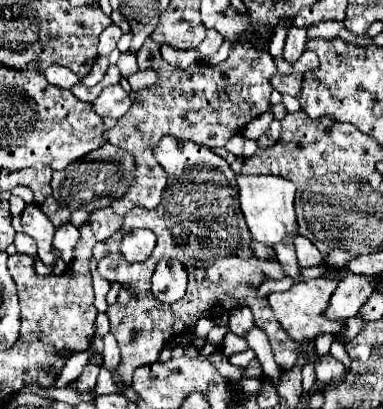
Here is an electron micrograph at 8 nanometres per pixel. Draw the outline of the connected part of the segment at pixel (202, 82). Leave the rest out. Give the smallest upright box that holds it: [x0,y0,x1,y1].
[105,40,277,216]

